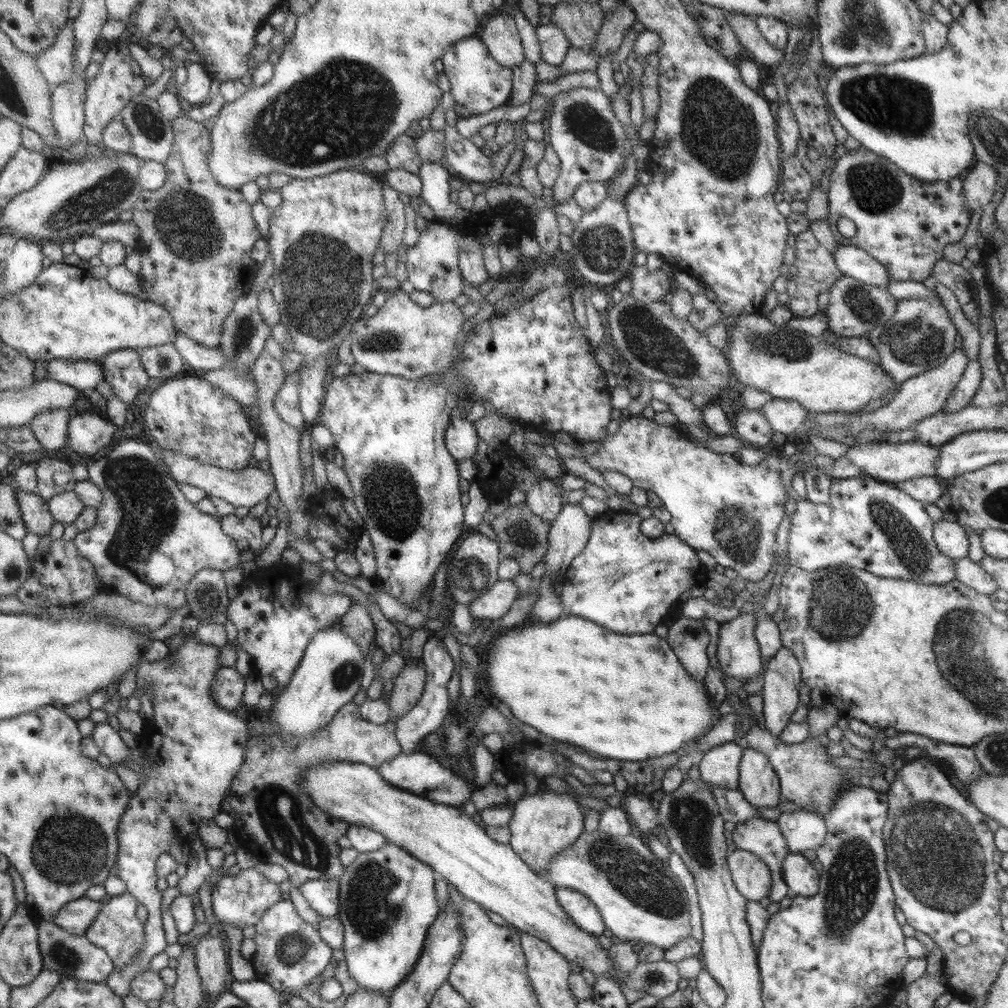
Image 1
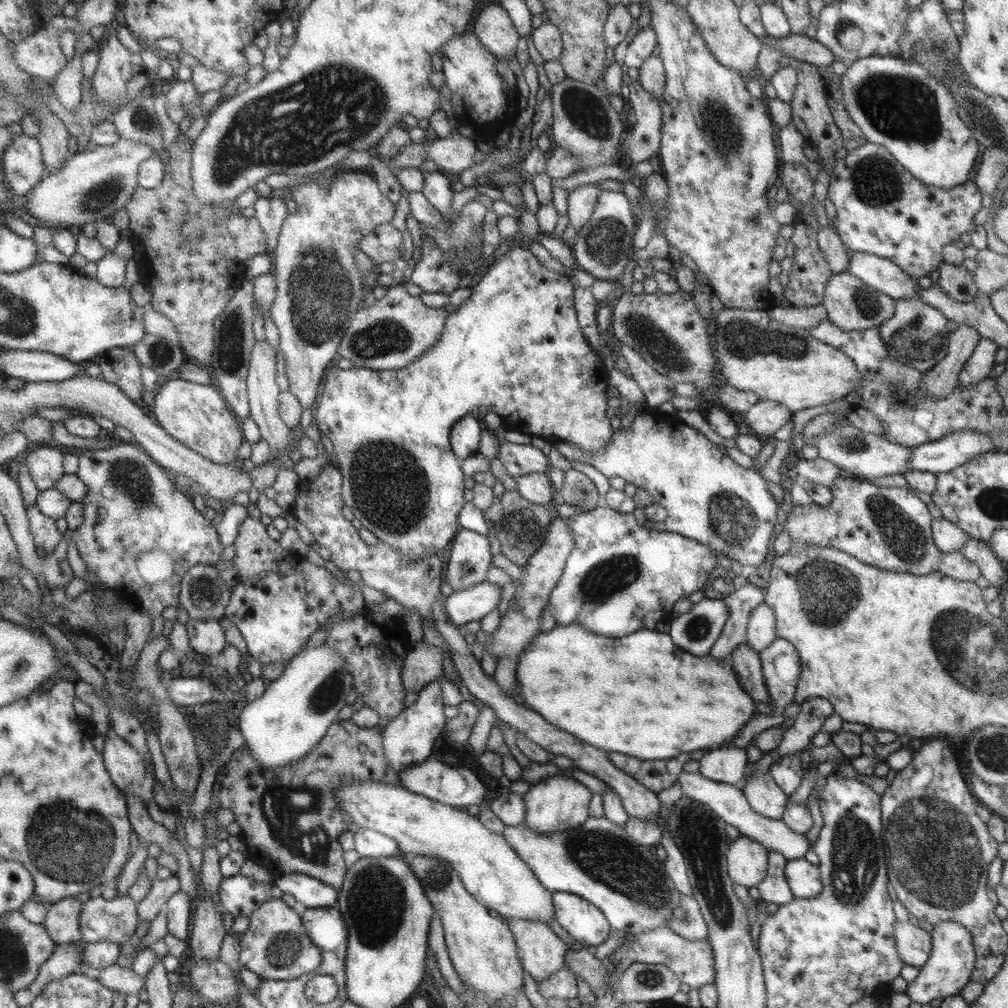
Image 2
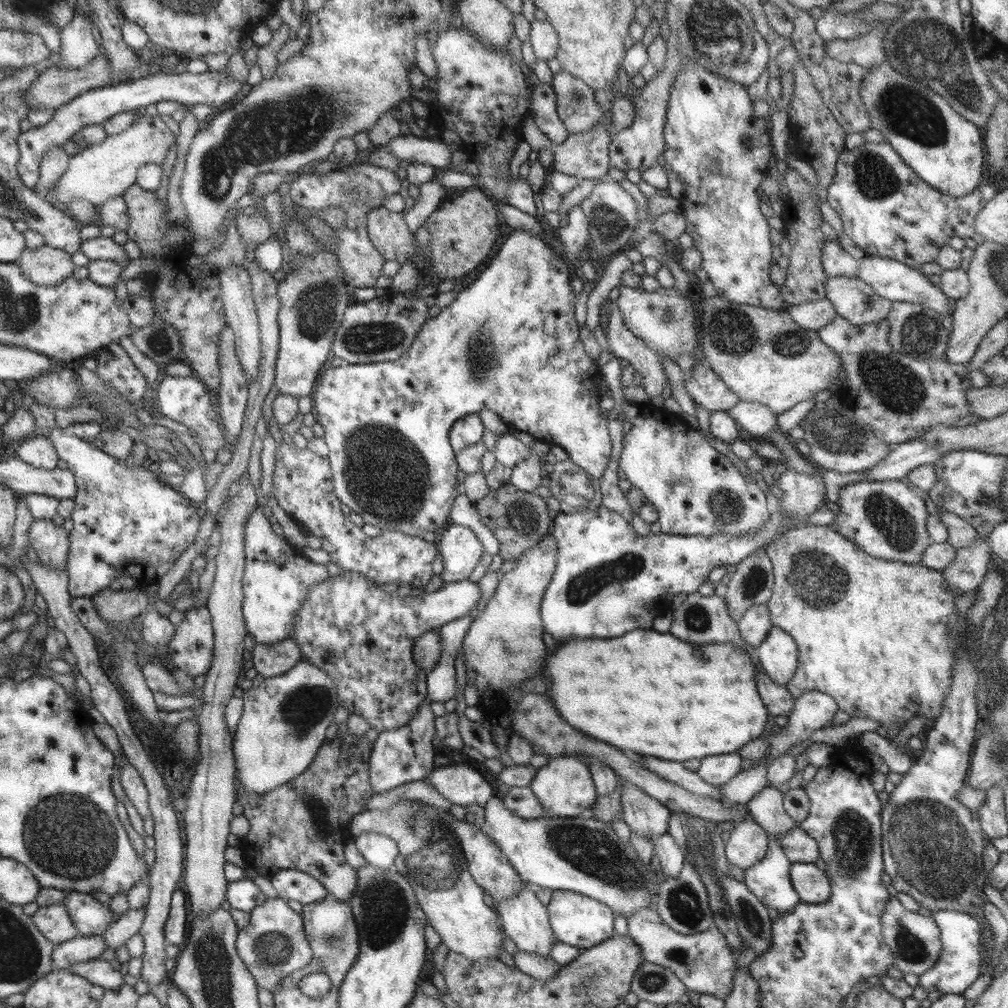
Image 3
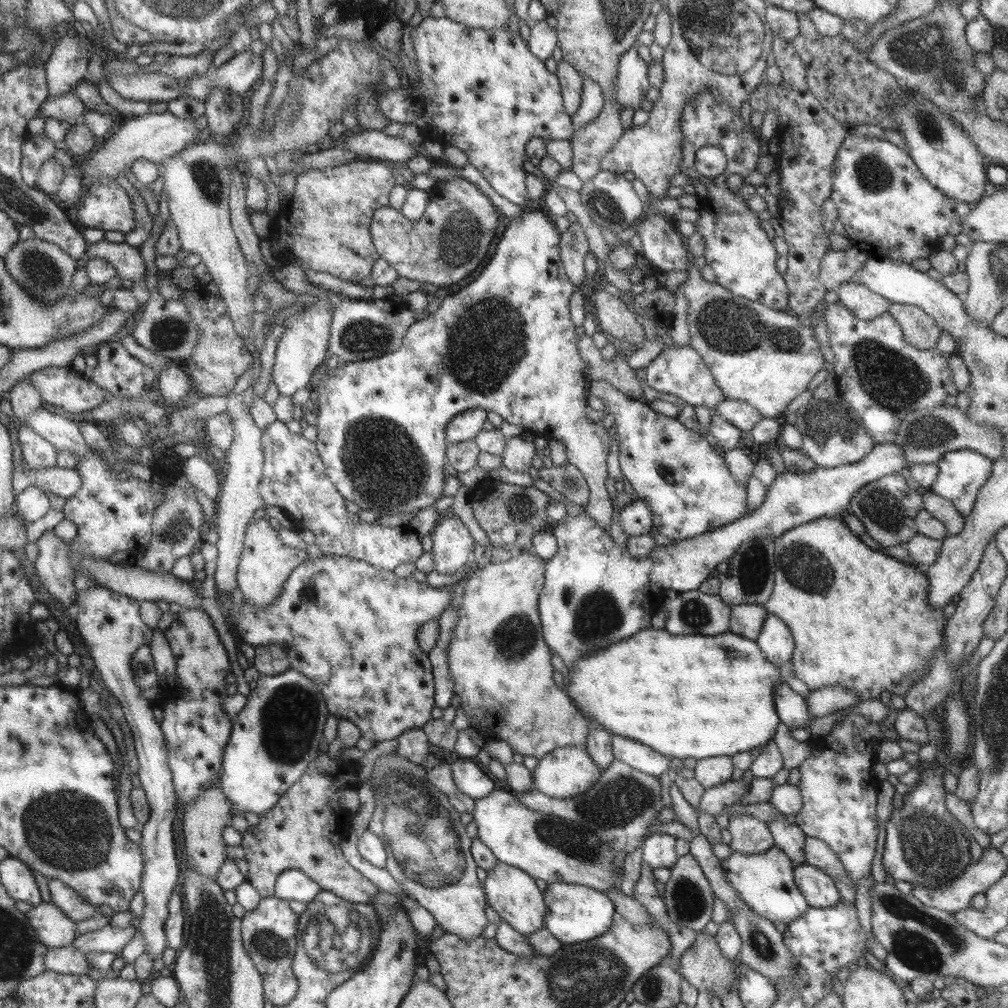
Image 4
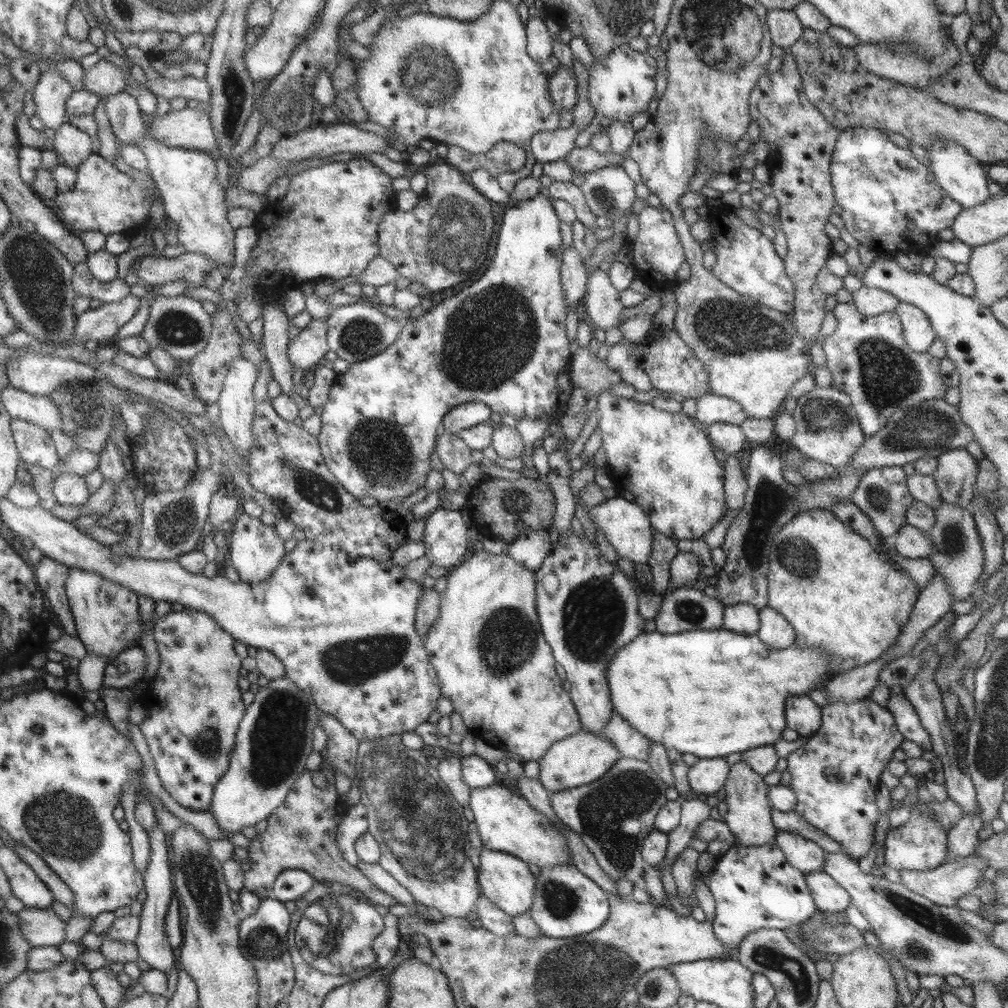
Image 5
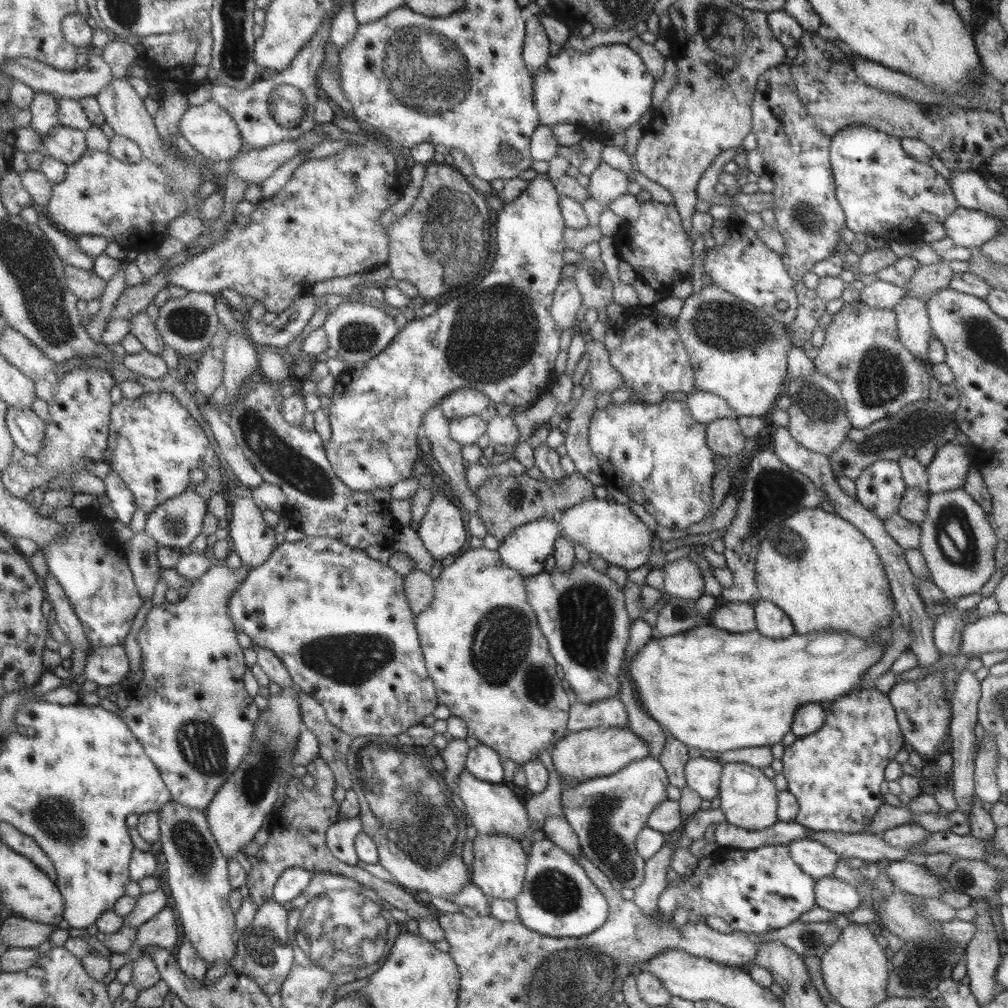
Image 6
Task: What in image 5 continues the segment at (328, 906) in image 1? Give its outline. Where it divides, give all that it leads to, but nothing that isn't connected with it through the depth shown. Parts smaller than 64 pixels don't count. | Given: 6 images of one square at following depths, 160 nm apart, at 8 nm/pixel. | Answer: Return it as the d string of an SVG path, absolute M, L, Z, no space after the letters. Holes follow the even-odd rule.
M289 869L281 871L274 880L271 897L284 903L303 896L315 882L314 878L302 870Z

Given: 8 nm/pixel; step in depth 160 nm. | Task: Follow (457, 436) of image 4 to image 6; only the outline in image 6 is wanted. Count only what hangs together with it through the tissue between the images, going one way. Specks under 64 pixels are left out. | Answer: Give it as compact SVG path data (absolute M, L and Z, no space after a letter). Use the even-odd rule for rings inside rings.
M472 388L454 390L438 403L443 416L448 421L460 416L479 415L481 410L490 404L489 399L482 392Z

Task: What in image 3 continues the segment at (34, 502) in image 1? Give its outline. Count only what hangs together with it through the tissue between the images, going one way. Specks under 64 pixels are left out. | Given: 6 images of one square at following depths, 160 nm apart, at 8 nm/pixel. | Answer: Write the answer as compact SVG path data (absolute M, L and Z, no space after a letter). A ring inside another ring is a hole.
M34 519L27 530L27 539L29 539L29 546L35 550L36 556L43 564L56 569L64 568L69 547L67 526L55 526L50 520Z

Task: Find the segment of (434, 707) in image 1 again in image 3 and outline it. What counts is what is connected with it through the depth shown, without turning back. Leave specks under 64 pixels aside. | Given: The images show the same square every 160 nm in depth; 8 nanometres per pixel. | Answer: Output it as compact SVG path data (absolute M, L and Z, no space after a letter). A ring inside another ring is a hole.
M427 697L427 699L423 699L417 707L415 716L409 720L408 723L405 723L402 727L394 728L393 730L388 730L385 732L381 732L378 734L377 739L372 743L372 747L370 750L370 757L369 757L369 782L370 787L372 788L372 795L375 795L377 793L385 792L385 790L389 790L390 788L393 788L394 786L409 782L409 781L416 781L416 780L422 780L422 778L429 774L429 771L433 768L433 756L435 756L435 750L433 750L433 746L431 745L431 741L435 738L435 727L434 727L434 716L433 713L431 713L431 708L429 707L429 704L431 704L432 700Z

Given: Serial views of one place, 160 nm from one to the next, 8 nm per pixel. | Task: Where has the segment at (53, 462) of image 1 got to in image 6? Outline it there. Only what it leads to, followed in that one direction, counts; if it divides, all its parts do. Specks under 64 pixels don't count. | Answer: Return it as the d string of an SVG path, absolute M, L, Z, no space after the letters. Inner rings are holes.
M6 408L5 422L14 446L29 455L37 455L46 441L46 424L31 408Z

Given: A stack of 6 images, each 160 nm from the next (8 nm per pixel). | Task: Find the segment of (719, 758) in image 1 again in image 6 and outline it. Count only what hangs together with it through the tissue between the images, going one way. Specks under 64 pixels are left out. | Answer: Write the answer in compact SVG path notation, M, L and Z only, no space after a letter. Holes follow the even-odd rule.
M691 757L684 766L686 785L694 790L703 800L718 796L718 784L722 764L715 759Z

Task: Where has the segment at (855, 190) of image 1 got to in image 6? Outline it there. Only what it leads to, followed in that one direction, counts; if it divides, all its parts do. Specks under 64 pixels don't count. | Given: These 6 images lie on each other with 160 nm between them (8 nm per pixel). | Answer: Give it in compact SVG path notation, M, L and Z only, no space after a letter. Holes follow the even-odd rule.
M853 124L839 130L839 132L836 132L831 136L828 149L828 157L834 180L834 195L838 200L841 210L844 212L844 226L847 226L853 233L861 232L861 234L865 234L866 236L882 236L889 241L909 244L910 241L915 241L921 238L922 231L925 230L927 226L932 227L935 224L941 224L946 219L946 216L949 216L949 213L953 212L953 210L958 207L947 178L941 173L938 173L934 166L930 166L926 162L915 160L912 156L909 156L907 152L901 148L900 140L896 136L889 136L884 132L879 132L879 130L876 130L875 128Z

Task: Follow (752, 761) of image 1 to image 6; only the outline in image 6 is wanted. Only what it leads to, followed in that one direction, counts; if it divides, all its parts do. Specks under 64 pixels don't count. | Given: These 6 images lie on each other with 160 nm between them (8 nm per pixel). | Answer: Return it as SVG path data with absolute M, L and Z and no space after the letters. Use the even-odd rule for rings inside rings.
M807 837L791 841L786 847L789 849L793 862L807 876L815 880L821 877L831 877L835 863L841 860L820 842L809 840Z

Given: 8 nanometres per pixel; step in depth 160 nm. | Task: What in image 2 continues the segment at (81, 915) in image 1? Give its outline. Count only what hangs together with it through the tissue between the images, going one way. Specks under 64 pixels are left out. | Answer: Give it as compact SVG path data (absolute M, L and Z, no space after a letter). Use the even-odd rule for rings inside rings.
M75 896L61 897L53 904L49 904L44 913L44 921L41 925L45 927L45 932L50 940L53 940L57 945L61 944L76 944L81 941L79 932L79 913L81 912L81 905Z

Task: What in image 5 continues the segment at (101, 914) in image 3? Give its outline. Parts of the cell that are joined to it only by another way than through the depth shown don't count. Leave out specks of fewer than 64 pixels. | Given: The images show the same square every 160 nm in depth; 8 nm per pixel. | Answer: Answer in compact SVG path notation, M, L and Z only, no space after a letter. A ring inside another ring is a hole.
M14 843L17 847L15 852L31 867L31 870L35 872L41 879L41 882L50 890L52 900L57 900L63 906L71 909L74 903L74 896L69 887L54 874L39 856L25 848L22 844Z

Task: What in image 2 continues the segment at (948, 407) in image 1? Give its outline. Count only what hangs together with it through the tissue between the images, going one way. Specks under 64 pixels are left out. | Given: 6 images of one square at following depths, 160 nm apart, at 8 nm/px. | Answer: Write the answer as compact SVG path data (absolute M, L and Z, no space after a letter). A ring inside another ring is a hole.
M980 338L958 374L958 386L975 384L991 375L992 366L995 364L993 358L995 358L995 351L998 348L998 344L992 340Z

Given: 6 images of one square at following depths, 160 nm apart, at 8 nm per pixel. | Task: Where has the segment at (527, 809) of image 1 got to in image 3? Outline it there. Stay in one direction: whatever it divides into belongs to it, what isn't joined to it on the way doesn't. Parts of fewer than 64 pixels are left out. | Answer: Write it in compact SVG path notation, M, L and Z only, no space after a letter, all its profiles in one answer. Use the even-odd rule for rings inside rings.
M571 755L551 757L545 766L536 769L528 787L549 818L573 818L585 815L597 797L588 765Z

